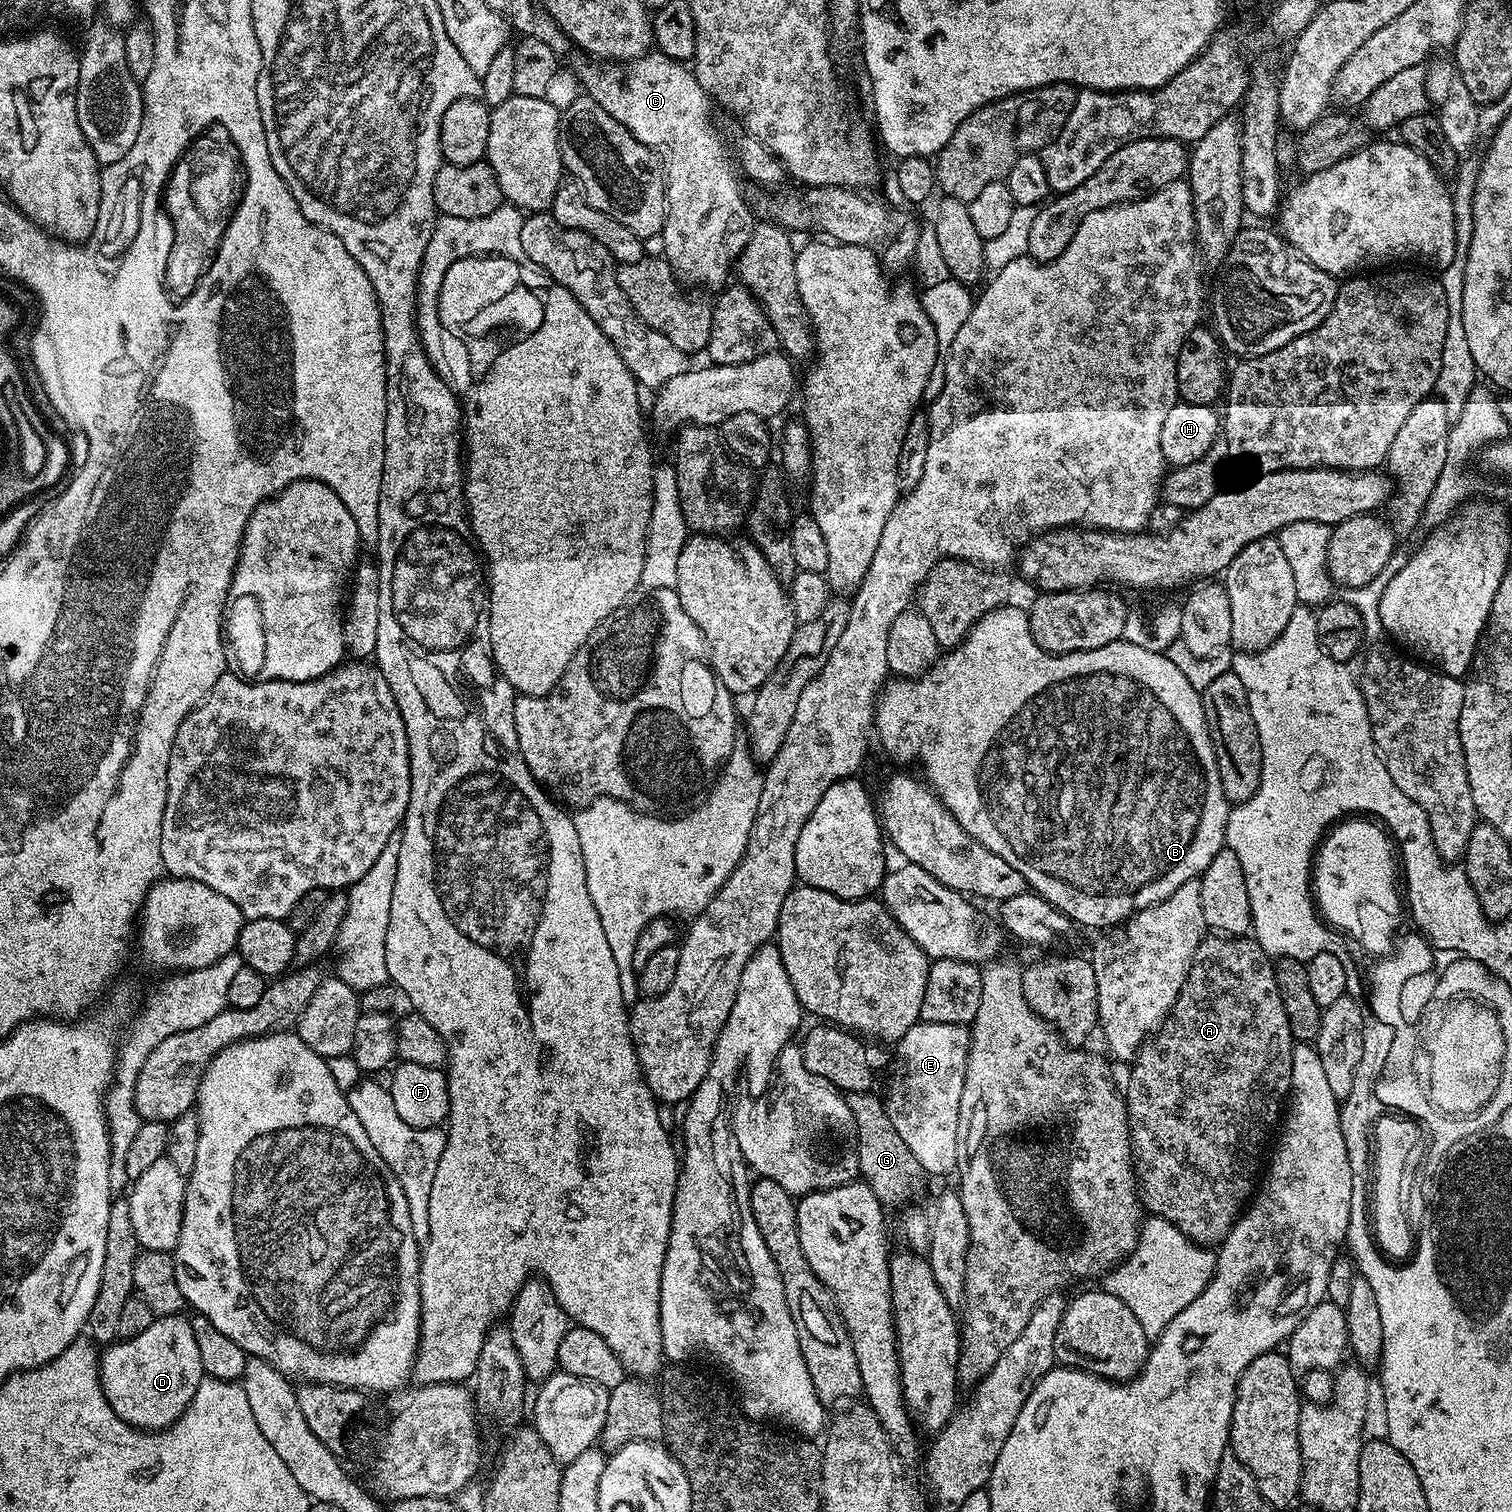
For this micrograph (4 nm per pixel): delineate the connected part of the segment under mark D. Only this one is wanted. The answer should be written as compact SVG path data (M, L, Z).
M184 1314L153 1319L142 1334L107 1345L99 1353L98 1361L100 1388L106 1402L132 1428L169 1428L184 1413L185 1406L194 1398L194 1390L205 1379L192 1321Z

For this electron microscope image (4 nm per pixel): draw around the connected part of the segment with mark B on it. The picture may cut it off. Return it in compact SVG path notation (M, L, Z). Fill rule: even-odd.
M1005 606L995 608L993 612L988 612L984 617L974 625L966 634L966 638L958 647L947 649L937 659L928 671L923 672L921 676L915 678L892 678L881 687L879 696L876 697L876 719L874 721L874 732L878 737L880 735L880 744L893 756L896 760L917 760L924 767L922 773L923 779L929 788L935 792L938 799L946 806L946 810L950 810L950 814L954 814L954 818L958 822L958 826L962 826L962 830L966 830L966 834L970 834L978 842L982 842L982 846L986 846L986 850L990 850L994 854L998 854L998 858L1002 858L1002 862L1010 862L1010 866L1014 870L1018 870L1018 874L1022 874L1022 878L1026 878L1029 889L1036 892L1042 898L1046 898L1046 902L1050 902L1058 910L1062 910L1071 918L1073 925L1080 926L1085 924L1088 928L1096 928L1095 930L1107 930L1115 925L1123 924L1136 912L1146 910L1150 906L1154 906L1158 902L1162 902L1166 898L1170 898L1170 894L1174 894L1174 890L1178 890L1178 886L1182 886L1186 882L1195 880L1204 875L1206 866L1210 866L1210 862L1214 862L1214 858L1223 848L1226 847L1224 842L1224 831L1226 830L1226 822L1228 821L1228 813L1230 811L1230 802L1226 798L1226 794L1222 790L1222 778L1218 774L1218 762L1214 754L1214 746L1212 739L1208 733L1208 723L1204 717L1204 702L1201 693L1190 684L1185 674L1182 674L1178 667L1170 662L1164 652L1155 652L1154 650L1144 649L1142 646L1132 645L1126 639L1115 640L1110 642L1110 646L1098 646L1098 650L1086 650L1085 652L1044 652L1042 646L1038 646L1038 642L1034 642L1034 634L1030 634L1030 626L1028 625L1027 611L1022 607L1012 608L1013 606Z

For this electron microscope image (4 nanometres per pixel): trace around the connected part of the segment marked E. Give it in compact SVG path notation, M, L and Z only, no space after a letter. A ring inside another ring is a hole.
M918 1022L894 1045L896 1057L886 1095L890 1122L929 1177L944 1176L956 1167L958 1102L962 1102L969 1043L970 1032L963 1024Z

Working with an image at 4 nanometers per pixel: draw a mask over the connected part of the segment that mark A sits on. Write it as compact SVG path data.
M1208 938L1204 943L1198 946L1198 950L1192 959L1192 965L1188 971L1186 982L1182 986L1182 990L1178 994L1178 998L1174 1002L1171 1012L1169 1012L1164 1023L1161 1024L1157 1032L1149 1039L1144 1041L1136 1054L1134 1063L1131 1065L1132 1073L1128 1076L1128 1092L1126 1088L1126 1103L1128 1106L1128 1129L1132 1131L1132 1155L1134 1157L1134 1167L1136 1169L1136 1178L1138 1181L1138 1191L1140 1194L1140 1203L1153 1216L1161 1216L1166 1218L1166 1222L1170 1222L1178 1230L1182 1230L1182 1234L1186 1234L1186 1238L1190 1238L1194 1243L1201 1246L1216 1246L1220 1241L1226 1238L1226 1234L1234 1226L1234 1222L1239 1218L1242 1209L1245 1207L1246 1201L1253 1195L1254 1189L1258 1184L1258 1173L1262 1168L1262 1160L1260 1164L1260 1155L1264 1152L1264 1147L1268 1144L1268 1135L1272 1131L1277 1131L1278 1125L1282 1120L1282 1109L1286 1104L1286 1097L1292 1090L1292 1045L1294 1041L1290 1034L1290 1022L1286 1022L1286 1010L1282 1010L1282 998L1278 994L1278 982L1276 981L1276 969L1270 957L1264 953L1262 946L1254 938Z

